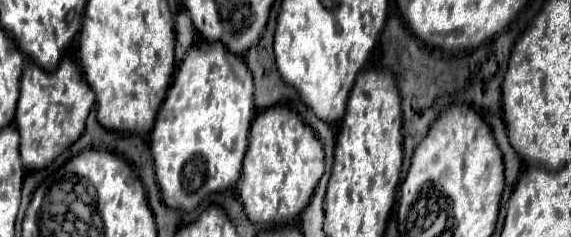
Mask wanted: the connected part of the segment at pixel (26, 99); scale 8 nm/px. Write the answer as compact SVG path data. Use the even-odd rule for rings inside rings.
M62 59L56 71L42 71L28 63L20 81L20 99L16 109L16 129L20 133L20 157L28 171L48 167L64 149L68 149L82 133L84 123L94 105L94 91L82 79L72 59Z

